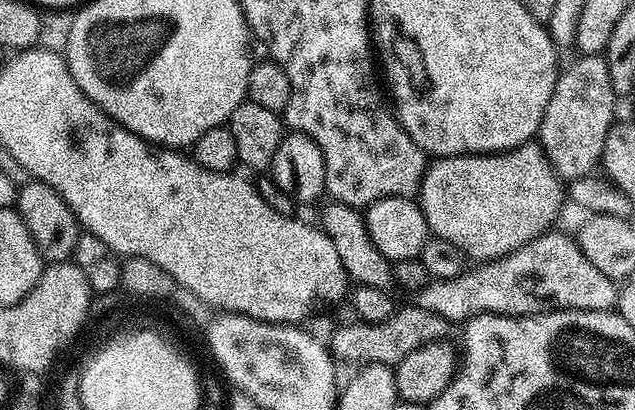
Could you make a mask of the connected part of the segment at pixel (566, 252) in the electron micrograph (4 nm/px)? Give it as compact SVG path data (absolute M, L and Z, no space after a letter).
M549 232L536 239L528 246L515 250L503 260L491 263L481 277L474 282L440 282L433 284L425 294L419 295L418 305L422 310L438 315L449 324L467 323L482 314L500 314L503 316L531 316L534 314L551 314L553 310L610 310L618 306L618 286L607 278L580 251L579 241L575 237L567 238L564 234Z

